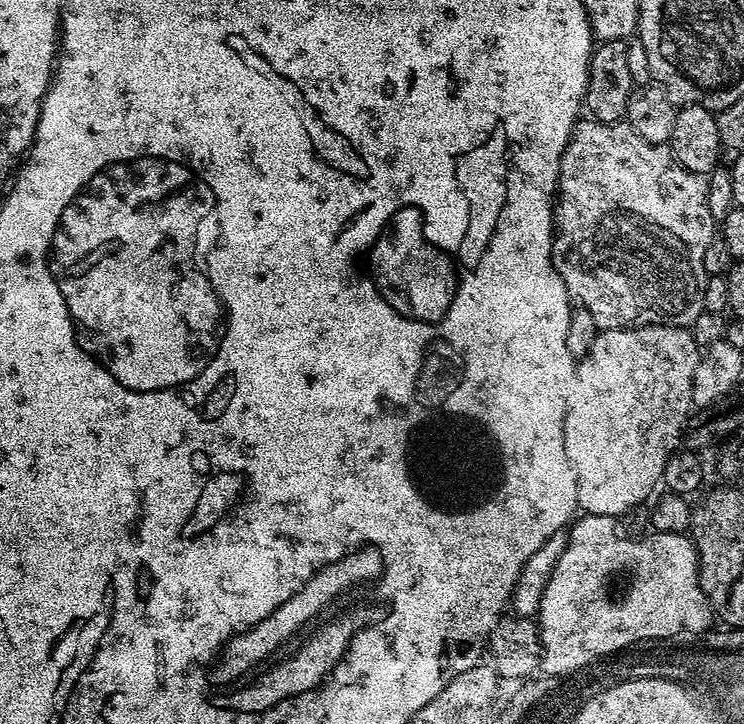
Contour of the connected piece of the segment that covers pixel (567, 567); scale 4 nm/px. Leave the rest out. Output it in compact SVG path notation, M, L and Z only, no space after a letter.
M584 514L567 529L568 545L562 550L562 558L558 558L558 566L554 566L554 574L550 574L550 580L542 590L538 613L544 623L545 667L548 671L568 671L597 652L617 648L637 637L668 635L677 629L702 633L714 620L712 605L700 585L696 545L687 535L653 531L652 536L631 540L616 529L616 524L611 516Z

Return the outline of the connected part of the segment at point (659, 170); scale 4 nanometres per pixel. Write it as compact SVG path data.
M584 118L579 121L574 130L575 139L572 147L562 154L560 163L560 182L554 197L554 228L552 237L552 264L562 278L569 297L579 307L590 310L594 314L597 329L631 328L645 322L667 322L677 326L690 326L704 311L704 284L710 275L709 269L704 269L704 259L708 256L708 247L714 236L714 221L708 205L707 179L690 170L686 170L676 160L668 144L651 144L646 142L626 122L618 124L603 124L600 120Z

